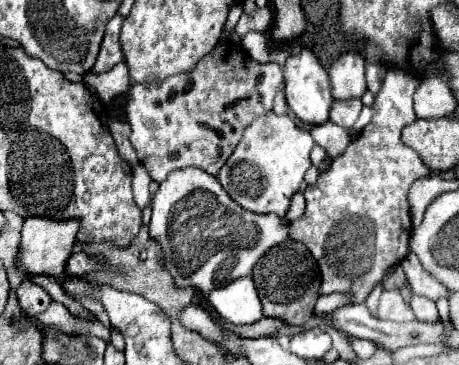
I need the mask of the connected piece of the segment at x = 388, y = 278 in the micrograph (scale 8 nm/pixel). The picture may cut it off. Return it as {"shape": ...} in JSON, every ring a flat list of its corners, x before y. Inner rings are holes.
{"shape":[[396,264,396,266,394,266,394,268,384,276,382,286,384,286,384,290,388,290,388,288,392,290,392,288,402,288,404,282,406,282,406,274,404,274,402,266]]}

